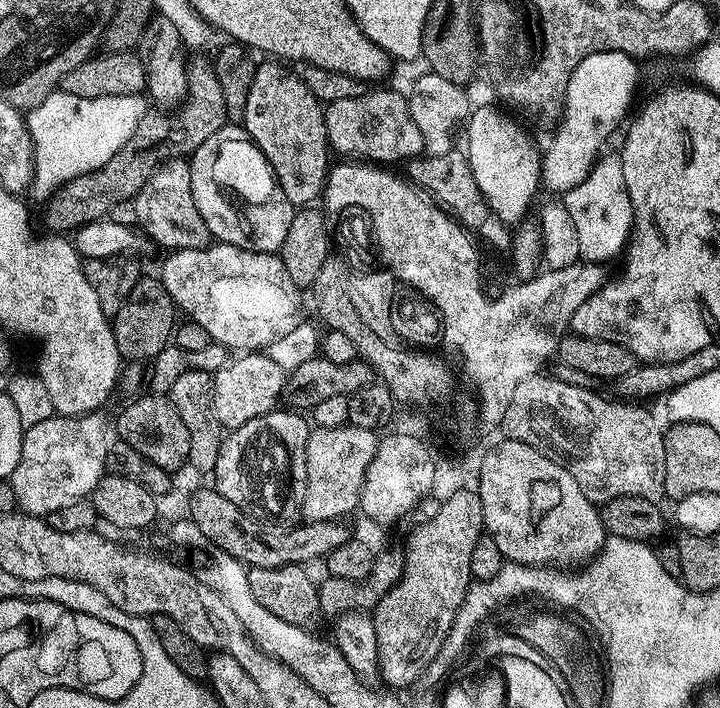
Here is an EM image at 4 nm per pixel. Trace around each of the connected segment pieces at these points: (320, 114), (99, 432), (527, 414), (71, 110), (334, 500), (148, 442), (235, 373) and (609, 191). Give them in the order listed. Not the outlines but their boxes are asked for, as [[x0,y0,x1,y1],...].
[[242,58,330,206],[8,414,110,518],[501,374,665,506],[27,91,146,202],[304,426,378,521],[115,394,190,474],[212,352,286,430],[562,155,632,262]]

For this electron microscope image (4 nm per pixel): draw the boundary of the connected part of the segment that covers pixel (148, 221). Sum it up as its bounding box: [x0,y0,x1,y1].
[135,159,210,250]

